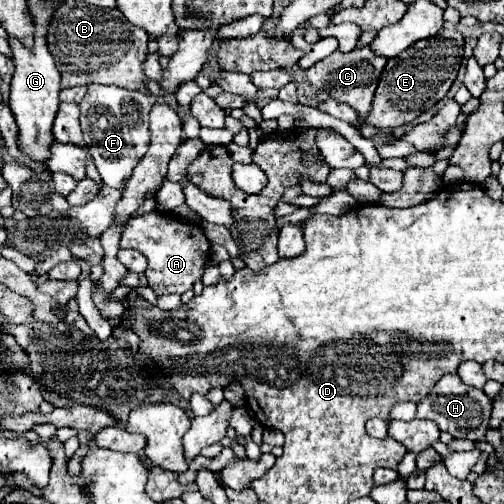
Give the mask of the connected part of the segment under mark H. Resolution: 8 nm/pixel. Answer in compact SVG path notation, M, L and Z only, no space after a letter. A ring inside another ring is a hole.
M458 374L444 376L436 388L418 404L418 414L416 418L426 418L434 420L442 432L450 432L454 438L468 438L474 442L482 442L484 434L488 430L492 414L492 400L478 388L466 386Z

